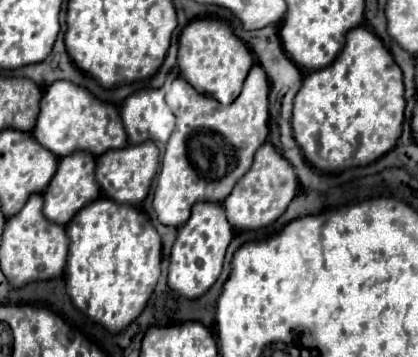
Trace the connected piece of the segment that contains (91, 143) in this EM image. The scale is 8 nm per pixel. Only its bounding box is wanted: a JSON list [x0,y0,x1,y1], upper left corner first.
[32,81,128,159]

